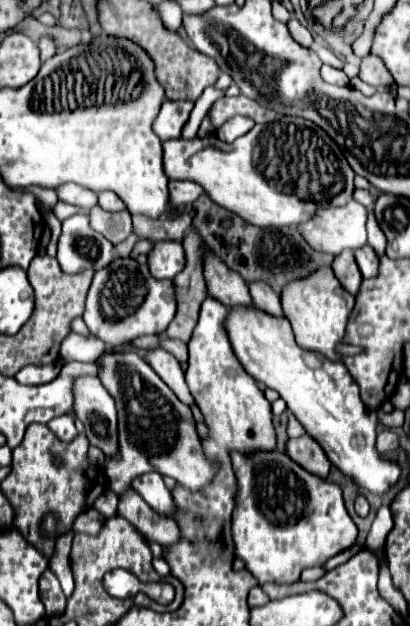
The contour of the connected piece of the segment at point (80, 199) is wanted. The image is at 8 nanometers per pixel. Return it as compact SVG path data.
M64 184L56 192L58 192L58 198L62 202L74 204L74 206L86 208L86 210L90 210L98 202L98 198L96 198L96 194L92 190L82 188L82 186L76 186L76 184Z

